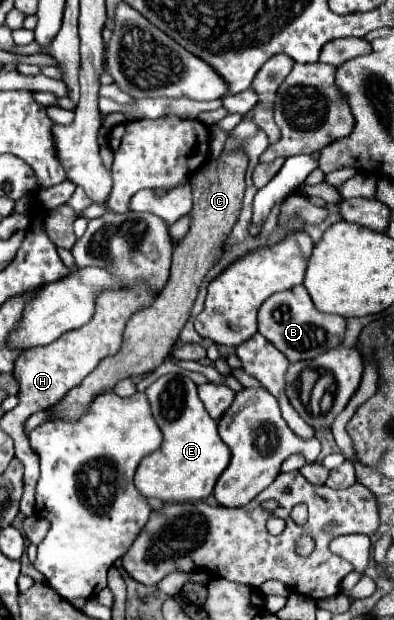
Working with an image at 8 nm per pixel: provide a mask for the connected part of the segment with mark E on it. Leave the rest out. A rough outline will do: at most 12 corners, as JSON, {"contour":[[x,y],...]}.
{"contour":[[161,375],[145,389],[163,445],[135,489],[163,503],[213,493],[231,449],[197,385]]}

